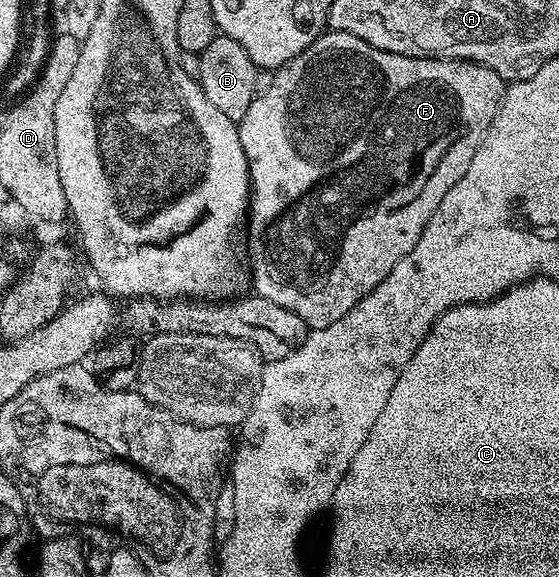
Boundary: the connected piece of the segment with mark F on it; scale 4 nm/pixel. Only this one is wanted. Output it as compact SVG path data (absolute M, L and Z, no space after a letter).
M324 31L323 35L317 37L305 51L297 54L297 58L293 58L288 64L283 65L274 73L275 76L267 84L267 89L260 91L256 95L255 100L249 106L249 110L245 110L245 118L238 121L237 127L239 137L241 138L241 146L245 150L245 158L249 166L249 174L251 175L251 195L249 197L249 211L245 216L245 232L247 228L247 256L251 259L251 268L249 264L249 280L255 283L253 288L254 295L261 298L269 298L269 302L277 302L277 306L285 306L285 310L293 310L293 314L297 314L305 323L308 329L328 328L333 326L333 322L337 322L341 318L345 318L345 314L349 314L349 310L353 310L353 306L357 306L357 302L361 302L361 298L365 298L373 290L377 290L377 286L381 286L381 282L385 282L385 278L393 270L393 266L397 266L397 262L401 262L401 258L405 258L405 254L409 254L409 250L413 250L413 246L417 246L417 238L421 238L421 234L425 230L427 223L421 216L397 216L401 214L401 210L405 210L411 204L405 204L411 198L419 198L423 194L423 188L426 184L434 181L435 171L445 164L445 154L449 154L449 142L453 142L453 138L458 140L464 138L479 138L484 132L489 130L489 126L497 118L499 107L503 101L505 91L505 82L493 71L483 64L475 64L471 60L436 60L430 56L406 56L405 54L393 54L386 52L375 46L369 46L369 42L365 42L361 38L357 38L353 34L345 34L344 32Z

